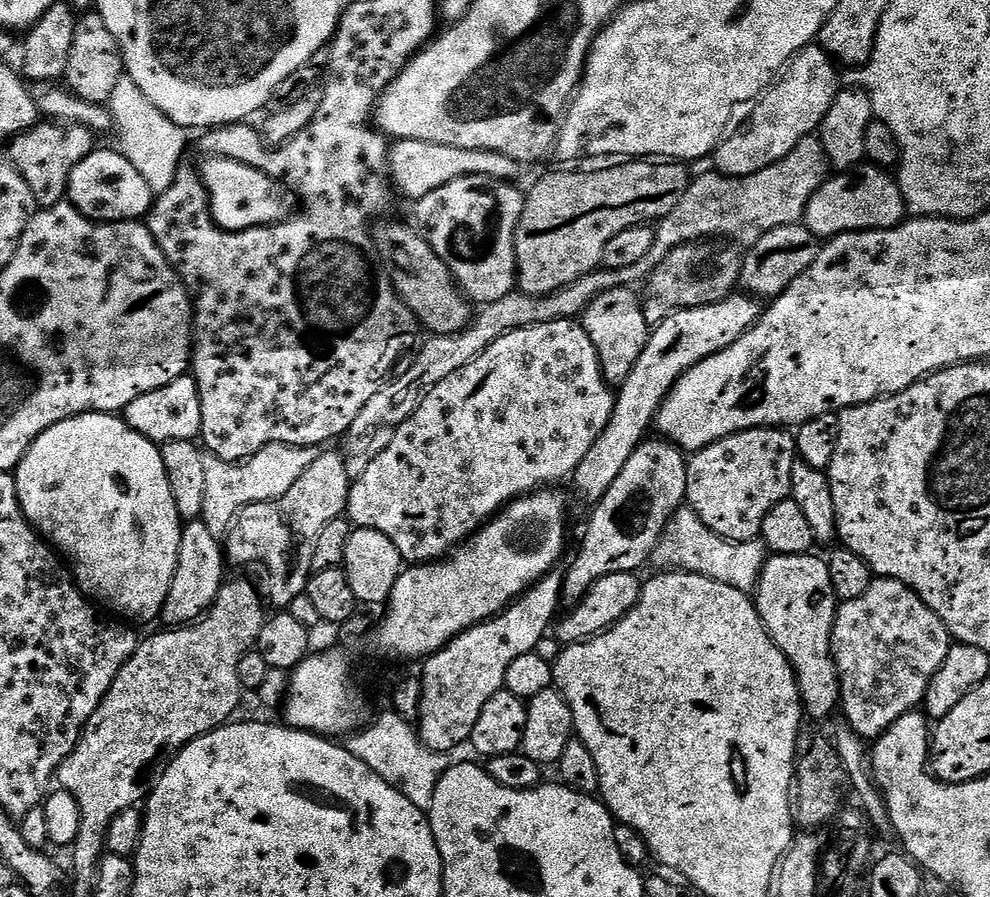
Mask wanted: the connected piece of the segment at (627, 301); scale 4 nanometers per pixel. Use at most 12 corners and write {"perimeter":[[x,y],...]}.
{"perimeter":[[631,287],[603,292],[582,323],[609,385],[634,370],[650,335]]}

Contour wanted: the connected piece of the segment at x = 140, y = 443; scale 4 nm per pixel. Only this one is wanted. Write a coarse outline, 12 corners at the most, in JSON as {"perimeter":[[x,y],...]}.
{"perimeter":[[119,415],[14,469],[77,588],[159,621],[182,531],[160,445]]}

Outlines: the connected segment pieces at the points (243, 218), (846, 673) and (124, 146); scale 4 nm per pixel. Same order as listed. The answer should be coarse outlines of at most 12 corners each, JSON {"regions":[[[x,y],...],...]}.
{"regions":[[[212,156],[198,171],[228,232],[277,224],[294,197],[254,166]],[[897,580],[836,610],[848,727],[875,742],[923,705],[954,641]],[[126,74],[110,94],[120,155],[153,194],[170,190],[189,129]]]}

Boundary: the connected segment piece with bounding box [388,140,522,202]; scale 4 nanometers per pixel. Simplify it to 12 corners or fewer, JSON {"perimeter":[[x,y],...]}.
{"perimeter":[[396,140],[388,171],[412,202],[467,176],[515,181],[494,150]]}

